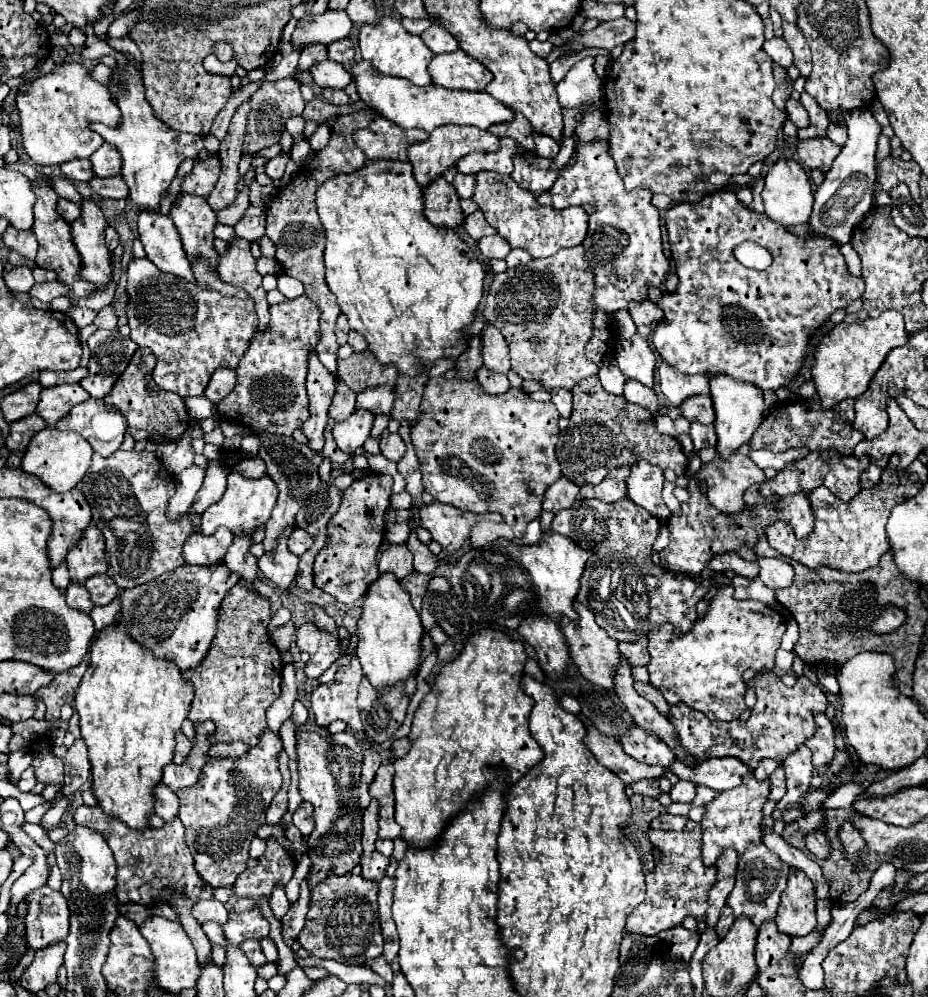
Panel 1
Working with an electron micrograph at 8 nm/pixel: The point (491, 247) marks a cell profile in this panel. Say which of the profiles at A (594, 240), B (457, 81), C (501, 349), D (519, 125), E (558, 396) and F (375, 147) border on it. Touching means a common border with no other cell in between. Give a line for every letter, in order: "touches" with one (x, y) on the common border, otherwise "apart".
A: apart
B: apart
C: apart
D: apart
E: apart
F: apart

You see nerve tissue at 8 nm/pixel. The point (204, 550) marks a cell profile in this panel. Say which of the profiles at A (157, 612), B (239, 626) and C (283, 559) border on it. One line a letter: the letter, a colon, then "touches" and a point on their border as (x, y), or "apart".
A: touches (204, 565)
B: apart
C: apart

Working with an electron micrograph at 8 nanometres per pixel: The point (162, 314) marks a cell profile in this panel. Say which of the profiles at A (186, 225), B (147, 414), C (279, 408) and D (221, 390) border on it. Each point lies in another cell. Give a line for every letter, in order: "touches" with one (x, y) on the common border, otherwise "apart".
A: touches (205, 261)
B: touches (153, 370)
C: touches (246, 347)
D: touches (213, 373)

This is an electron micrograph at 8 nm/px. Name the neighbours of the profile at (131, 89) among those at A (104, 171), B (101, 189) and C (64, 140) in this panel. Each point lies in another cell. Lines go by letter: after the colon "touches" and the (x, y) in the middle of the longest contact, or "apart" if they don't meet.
A: touches (119, 154)
B: touches (126, 184)
C: touches (106, 122)

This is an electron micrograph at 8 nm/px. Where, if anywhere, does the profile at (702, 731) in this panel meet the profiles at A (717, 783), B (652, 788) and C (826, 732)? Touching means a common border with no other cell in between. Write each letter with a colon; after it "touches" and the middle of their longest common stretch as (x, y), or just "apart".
A: touches (727, 756)
B: apart
C: touches (815, 725)

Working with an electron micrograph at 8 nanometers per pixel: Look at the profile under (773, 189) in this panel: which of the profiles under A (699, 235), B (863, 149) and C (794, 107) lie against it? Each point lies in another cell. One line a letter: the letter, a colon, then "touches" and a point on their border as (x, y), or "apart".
A: touches (775, 221)
B: touches (812, 205)
C: apart

